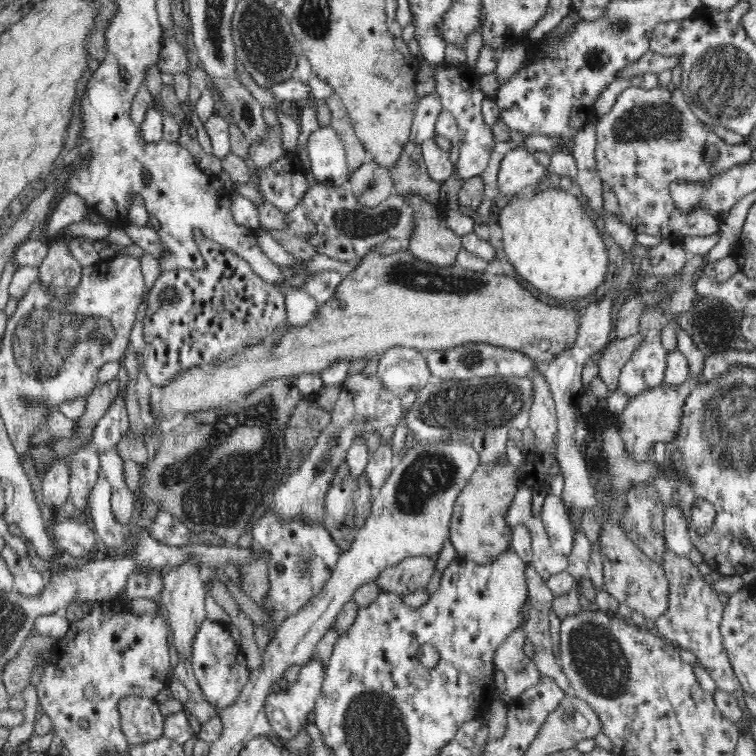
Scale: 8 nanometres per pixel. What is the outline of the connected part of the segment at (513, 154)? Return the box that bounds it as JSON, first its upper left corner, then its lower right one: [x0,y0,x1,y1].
[497,147,548,195]

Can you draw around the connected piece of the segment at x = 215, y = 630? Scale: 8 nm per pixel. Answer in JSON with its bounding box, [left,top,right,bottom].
[191,618,251,708]

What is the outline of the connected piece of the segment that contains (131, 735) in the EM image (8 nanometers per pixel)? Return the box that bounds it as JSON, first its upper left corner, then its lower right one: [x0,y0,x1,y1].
[120,695,163,748]

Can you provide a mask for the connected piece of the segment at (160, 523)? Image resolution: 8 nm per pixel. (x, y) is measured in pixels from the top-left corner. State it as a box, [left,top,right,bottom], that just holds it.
[148,509,192,547]

